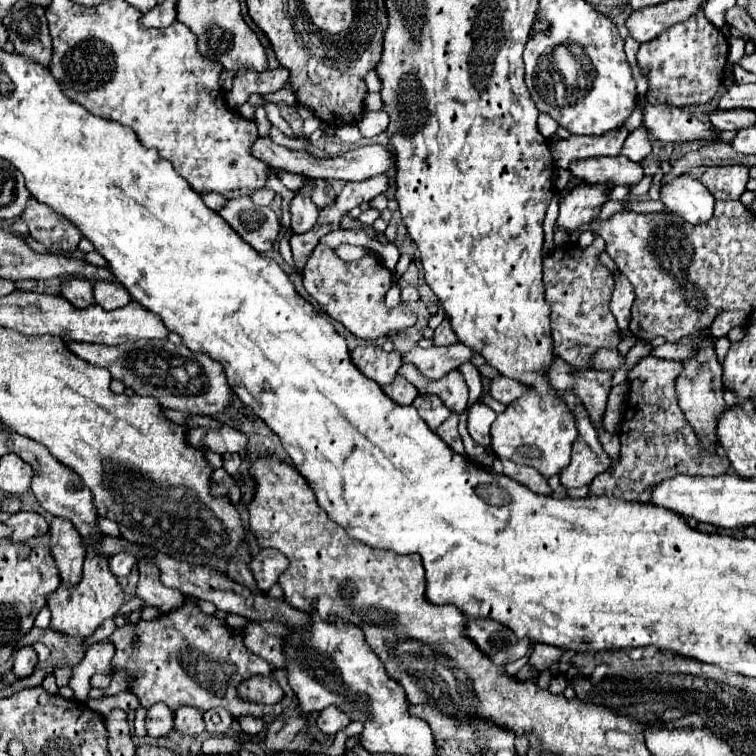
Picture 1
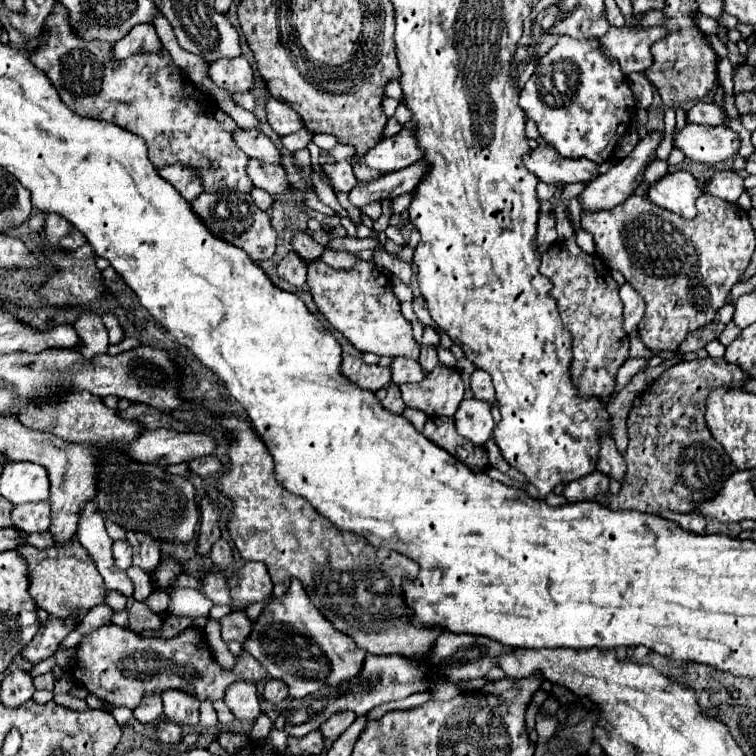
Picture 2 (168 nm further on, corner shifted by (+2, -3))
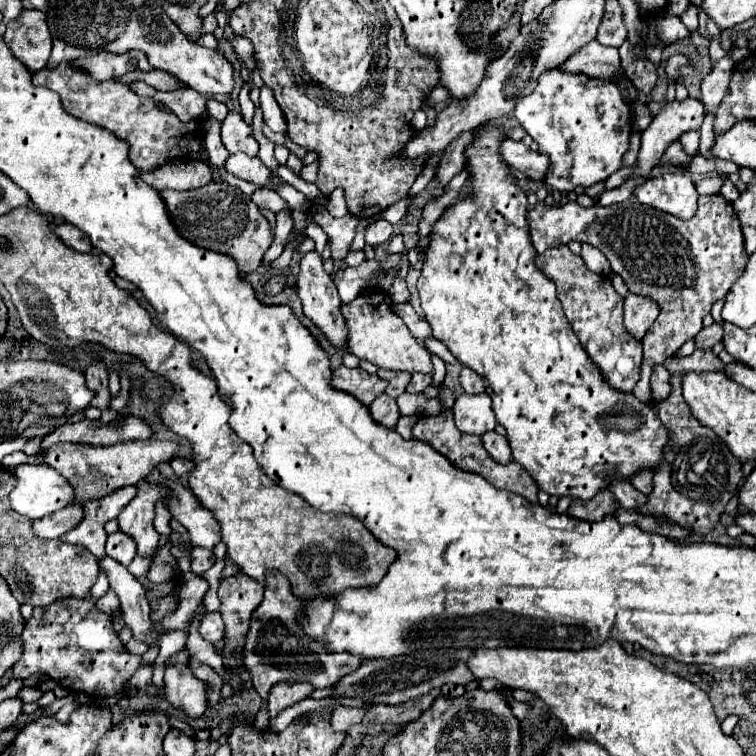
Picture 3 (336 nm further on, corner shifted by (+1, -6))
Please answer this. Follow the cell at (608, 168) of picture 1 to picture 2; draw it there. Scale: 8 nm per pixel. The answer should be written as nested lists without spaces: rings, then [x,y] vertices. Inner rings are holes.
[[[538,146],[528,156],[524,164],[546,184],[570,184],[570,182],[590,182],[598,174],[598,166],[592,160],[568,160],[562,158],[552,146]]]

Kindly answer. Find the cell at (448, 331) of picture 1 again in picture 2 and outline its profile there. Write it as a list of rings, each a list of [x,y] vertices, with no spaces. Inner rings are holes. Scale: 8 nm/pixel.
[[[422,346],[422,352],[420,352],[418,362],[420,362],[420,366],[424,368],[424,372],[432,372],[432,368],[438,366],[436,348],[434,348],[434,346]]]

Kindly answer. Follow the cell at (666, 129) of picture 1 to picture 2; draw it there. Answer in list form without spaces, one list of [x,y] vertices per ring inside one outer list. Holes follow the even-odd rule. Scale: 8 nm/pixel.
[[[686,124],[680,132],[674,132],[674,146],[680,148],[690,160],[716,164],[732,158],[740,148],[740,136],[728,126],[700,126],[700,124]]]

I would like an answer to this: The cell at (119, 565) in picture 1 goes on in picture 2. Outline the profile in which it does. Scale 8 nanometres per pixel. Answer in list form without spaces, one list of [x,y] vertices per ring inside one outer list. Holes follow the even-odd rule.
[[[116,540],[112,552],[114,552],[114,562],[120,570],[128,570],[132,566],[132,546],[126,540]]]

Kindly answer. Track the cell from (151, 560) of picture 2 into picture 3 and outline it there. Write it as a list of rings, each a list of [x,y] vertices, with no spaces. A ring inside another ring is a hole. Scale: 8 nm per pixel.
[[[147,479],[137,483],[137,495],[119,513],[119,529],[133,537],[141,557],[153,557],[159,547],[159,533],[153,527],[155,503],[167,495],[165,485],[151,485]]]

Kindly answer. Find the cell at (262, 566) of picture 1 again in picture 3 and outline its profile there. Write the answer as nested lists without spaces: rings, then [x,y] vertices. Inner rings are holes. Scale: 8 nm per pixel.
[[[237,573],[221,579],[219,583],[219,613],[227,627],[227,651],[241,653],[245,631],[249,629],[251,613],[257,609],[257,603],[263,599],[263,585],[251,579],[245,573]]]

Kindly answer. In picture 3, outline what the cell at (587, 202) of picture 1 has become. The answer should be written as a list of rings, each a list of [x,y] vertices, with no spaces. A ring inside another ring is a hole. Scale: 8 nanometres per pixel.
[[[687,97],[685,101],[677,101],[677,99],[675,99],[673,103],[667,103],[667,105],[659,111],[659,115],[653,117],[651,125],[649,125],[649,127],[643,131],[643,135],[641,135],[641,149],[639,149],[637,165],[635,165],[631,177],[649,177],[651,171],[653,171],[653,169],[657,167],[657,163],[661,161],[665,149],[667,149],[673,141],[677,141],[683,133],[687,133],[687,131],[691,131],[691,129],[699,129],[701,123],[703,123],[703,119],[705,119],[705,107],[703,107],[703,103],[697,101],[697,99]]]

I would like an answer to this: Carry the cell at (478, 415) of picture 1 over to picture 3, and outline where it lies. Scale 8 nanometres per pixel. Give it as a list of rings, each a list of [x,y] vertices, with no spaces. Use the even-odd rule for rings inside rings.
[[[463,393],[461,397],[455,399],[453,415],[455,415],[457,429],[469,435],[483,435],[487,431],[493,431],[497,425],[491,407],[491,397],[487,393],[481,395]]]

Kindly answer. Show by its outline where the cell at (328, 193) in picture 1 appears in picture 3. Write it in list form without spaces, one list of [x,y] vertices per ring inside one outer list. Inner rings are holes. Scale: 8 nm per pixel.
[[[233,153],[229,155],[225,169],[239,179],[245,179],[257,187],[263,187],[271,179],[271,169],[259,159],[259,157],[249,157],[245,153]]]

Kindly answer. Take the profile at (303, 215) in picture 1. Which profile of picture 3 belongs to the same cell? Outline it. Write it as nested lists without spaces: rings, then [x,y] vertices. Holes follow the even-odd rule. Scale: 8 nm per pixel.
[[[309,251],[301,257],[299,261],[299,275],[297,275],[297,293],[303,301],[303,311],[305,315],[309,315],[309,319],[315,321],[315,325],[331,339],[333,345],[337,347],[345,347],[345,339],[347,339],[347,327],[343,321],[343,315],[339,311],[341,307],[341,299],[337,295],[337,287],[333,285],[329,273],[323,269],[323,259],[317,251]]]

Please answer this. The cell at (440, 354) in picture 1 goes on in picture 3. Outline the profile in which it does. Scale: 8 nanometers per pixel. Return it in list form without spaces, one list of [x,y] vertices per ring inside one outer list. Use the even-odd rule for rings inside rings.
[[[379,369],[377,375],[389,383],[385,389],[389,397],[399,397],[407,389],[409,379],[411,379],[411,375],[405,371],[389,371],[389,369]]]

